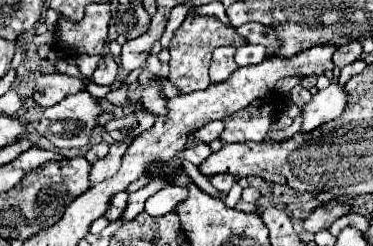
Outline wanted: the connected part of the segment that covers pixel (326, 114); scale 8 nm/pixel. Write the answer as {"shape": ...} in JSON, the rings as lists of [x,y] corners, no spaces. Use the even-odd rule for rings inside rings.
{"shape":[[[332,82],[324,90],[318,90],[302,110],[300,132],[310,134],[312,130],[326,124],[328,120],[338,118],[346,106],[346,98],[348,96],[346,96],[344,88],[340,88],[336,82]]]}

